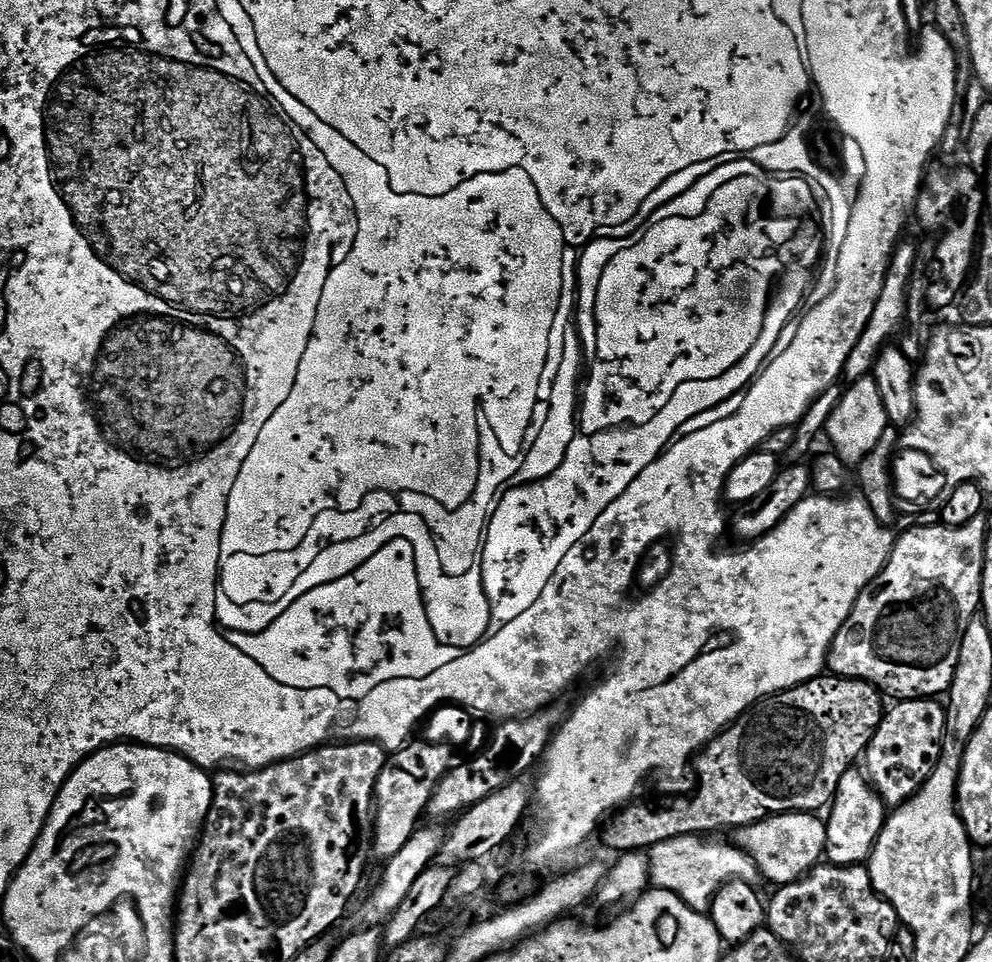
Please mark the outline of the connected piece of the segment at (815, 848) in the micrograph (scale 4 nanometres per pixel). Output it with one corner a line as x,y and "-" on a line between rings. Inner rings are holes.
781,812
756,824
737,827
734,844
756,864
765,881
768,879
772,886
783,886
801,880
825,859
827,829
827,823
811,812

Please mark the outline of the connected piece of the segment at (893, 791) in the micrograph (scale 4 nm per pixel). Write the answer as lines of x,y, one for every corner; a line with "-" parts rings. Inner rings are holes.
939,699
896,700
880,720
874,738
868,743
868,751
862,757
862,768
872,789
880,795
889,809
904,804
934,774
938,758
942,754
946,734
946,708

